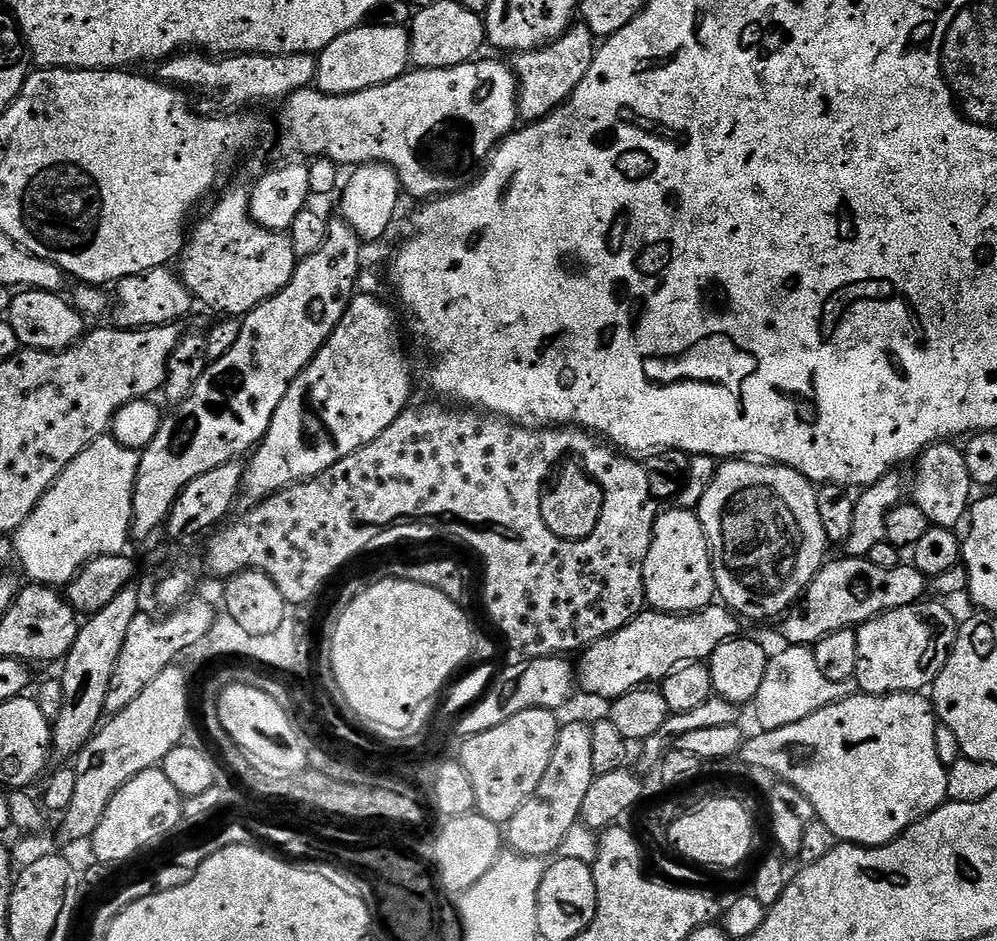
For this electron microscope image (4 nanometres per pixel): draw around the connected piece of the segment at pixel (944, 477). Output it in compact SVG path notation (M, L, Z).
M941 442L932 445L931 448L924 449L918 457L918 463L915 465L916 477L910 480L910 500L918 506L918 510L922 510L922 514L926 514L929 525L938 528L957 527L956 523L963 521L969 515L970 505L973 503L974 485L970 478L970 470L966 470L966 458L963 451L959 447L955 448L955 443Z

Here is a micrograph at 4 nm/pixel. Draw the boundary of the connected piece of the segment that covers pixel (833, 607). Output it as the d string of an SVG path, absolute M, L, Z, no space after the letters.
M867 558L843 559L829 559L808 584L808 591L788 609L782 623L789 645L814 646L826 634L859 626L884 612L917 603L926 592L926 577L911 563L902 562L894 570L885 570Z

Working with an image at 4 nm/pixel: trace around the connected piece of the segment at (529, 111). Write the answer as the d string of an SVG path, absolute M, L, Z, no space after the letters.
M576 22L551 44L519 53L514 63L518 81L519 119L524 122L545 120L555 108L562 107L572 97L574 90L578 90L578 82L586 78L586 70L590 70L596 50L592 31L583 22Z

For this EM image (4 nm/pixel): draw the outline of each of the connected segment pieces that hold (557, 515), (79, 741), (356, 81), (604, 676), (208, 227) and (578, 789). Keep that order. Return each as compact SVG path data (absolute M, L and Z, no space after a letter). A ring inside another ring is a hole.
M566 448L558 454L552 464L546 468L538 488L538 512L542 524L550 524L550 528L566 538L582 538L584 534L594 534L606 512L606 486L600 484L596 470L590 470L586 464L586 452L570 452ZM578 456L578 458L574 458ZM582 456L582 458L580 458Z
M129 586L117 594L102 610L91 613L81 623L78 638L70 646L62 661L64 673L59 677L62 682L62 710L52 721L52 747L55 755L75 757L96 734L105 719L106 693L110 690L110 678L114 678L114 666L118 654L122 654L122 642L130 631L130 622L142 611L140 596L135 587Z
M369 23L352 28L346 34L334 38L318 54L315 87L329 96L345 96L361 92L379 84L389 84L404 75L410 68L410 32L404 26L382 26Z
M709 606L702 609L701 612L691 614L645 610L639 616L634 617L622 630L609 636L603 636L598 642L594 642L584 649L579 657L580 664L578 663L579 687L585 688L592 696L601 696L605 702L614 701L631 688L638 688L649 682L663 681L665 676L671 674L682 664L707 662L714 654L714 650L718 650L718 646L722 646L722 642L741 635L742 628L739 623L741 624L741 621L736 613L723 606Z
M228 188L220 196L216 209L209 216L191 225L179 257L178 275L197 301L228 318L243 318L262 302L274 298L290 282L298 263L291 240L283 232L271 232L252 221L248 210L249 189Z
M580 720L561 723L558 742L554 742L554 755L550 757L550 766L546 766L542 782L538 782L538 790L518 806L518 814L506 825L506 844L511 851L519 856L555 857L572 827L581 823L582 802L594 779L591 733L591 727Z

